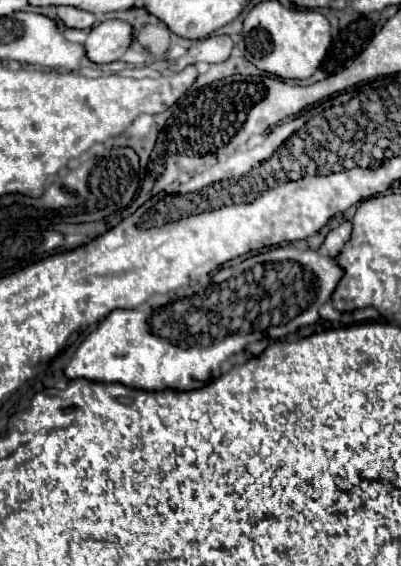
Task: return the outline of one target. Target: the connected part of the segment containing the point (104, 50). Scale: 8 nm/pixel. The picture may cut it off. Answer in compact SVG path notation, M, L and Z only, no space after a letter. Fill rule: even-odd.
M118 18L104 20L90 30L84 46L92 62L116 62L132 46L132 26Z

